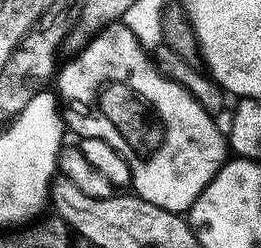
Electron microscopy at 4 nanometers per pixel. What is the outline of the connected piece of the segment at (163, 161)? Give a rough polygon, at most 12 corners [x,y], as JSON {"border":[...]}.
{"border":[[123,24],[60,67],[67,126],[181,214],[226,135]]}

